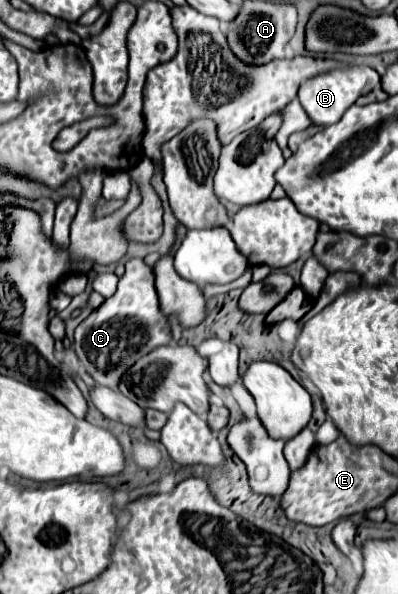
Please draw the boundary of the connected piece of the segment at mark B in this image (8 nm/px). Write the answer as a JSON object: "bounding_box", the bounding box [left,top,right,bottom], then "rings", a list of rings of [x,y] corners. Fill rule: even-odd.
{"bounding_box":[299,65,379,125],"rings":[[[349,65],[349,67],[341,67],[329,73],[321,73],[315,75],[311,79],[307,79],[301,87],[299,87],[299,101],[305,109],[305,113],[309,115],[309,119],[315,125],[333,125],[341,119],[341,115],[345,113],[345,109],[349,109],[361,95],[373,91],[379,85],[379,73],[371,67],[359,67],[359,65]]]}

